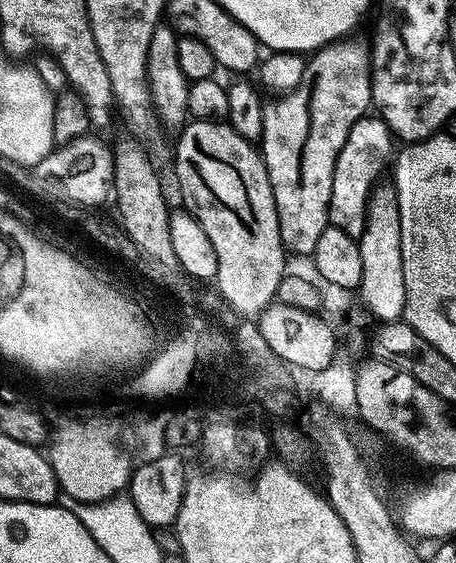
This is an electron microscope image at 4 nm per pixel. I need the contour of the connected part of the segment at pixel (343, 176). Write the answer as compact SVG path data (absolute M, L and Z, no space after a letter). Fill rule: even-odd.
M366 114L356 120L347 134L347 140L337 155L335 174L331 182L331 202L329 203L329 223L361 237L365 229L365 215L369 209L369 197L373 192L381 171L390 167L395 156L395 137L389 131L388 124L377 114Z

